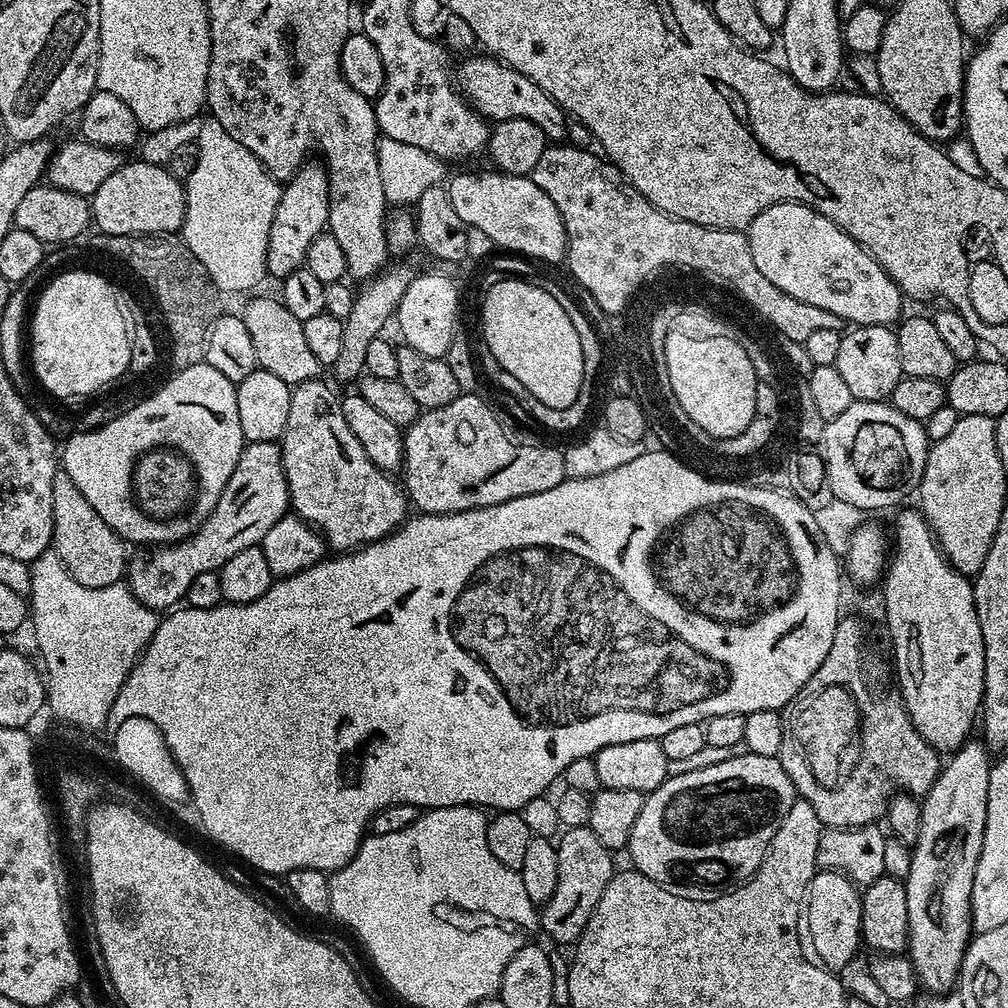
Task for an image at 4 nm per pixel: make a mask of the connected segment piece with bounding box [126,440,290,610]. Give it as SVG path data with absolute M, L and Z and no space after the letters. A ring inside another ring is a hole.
M275 440L245 443L242 454L238 458L238 466L234 466L234 474L230 474L230 482L226 482L214 510L205 518L204 523L185 540L153 547L145 551L148 552L145 556L140 556L137 560L135 557L126 569L128 589L134 594L134 598L138 598L138 602L142 602L148 608L175 609L184 600L186 590L190 590L190 582L194 582L198 574L219 572L223 564L230 562L230 558L238 554L238 550L257 547L263 541L266 530L270 530L274 522L289 515L289 512L288 483L284 473L284 454L281 445Z

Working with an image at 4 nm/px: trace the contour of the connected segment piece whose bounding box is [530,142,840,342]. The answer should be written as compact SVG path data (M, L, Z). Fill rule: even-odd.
M560 142L545 147L530 179L558 206L568 239L566 265L573 278L592 295L591 303L596 308L601 305L606 309L620 308L620 303L627 299L645 273L668 261L679 260L711 272L732 288L740 288L748 300L797 342L803 342L818 330L839 327L840 321L830 310L810 306L810 302L798 302L798 298L790 298L790 294L778 290L774 282L762 278L748 253L748 237L743 231L703 228L694 222L676 220L655 208L603 155L595 156L588 148Z

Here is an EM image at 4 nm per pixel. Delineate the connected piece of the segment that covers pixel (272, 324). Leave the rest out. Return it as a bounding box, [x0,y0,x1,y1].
[242,296,322,386]

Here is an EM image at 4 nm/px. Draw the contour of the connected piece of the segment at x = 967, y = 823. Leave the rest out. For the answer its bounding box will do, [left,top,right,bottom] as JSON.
[904,738,993,994]

